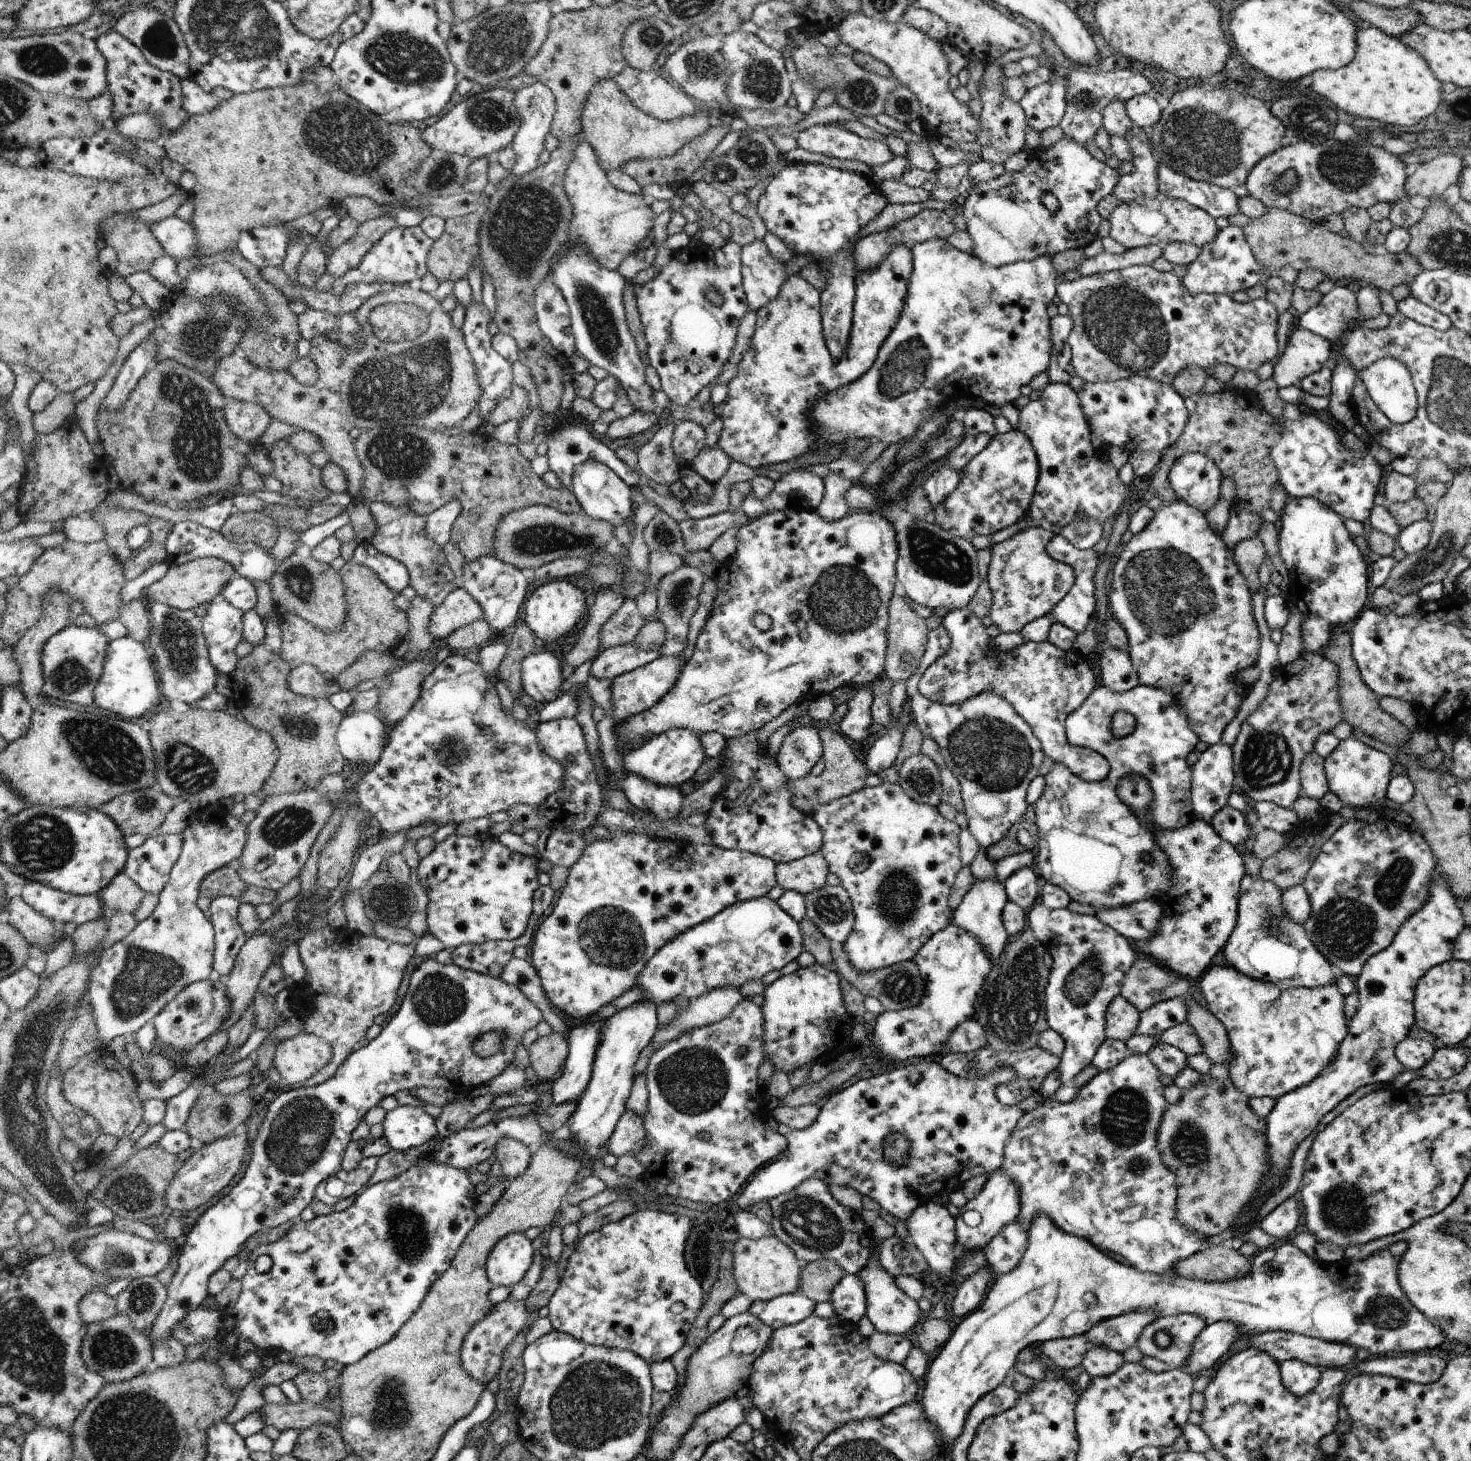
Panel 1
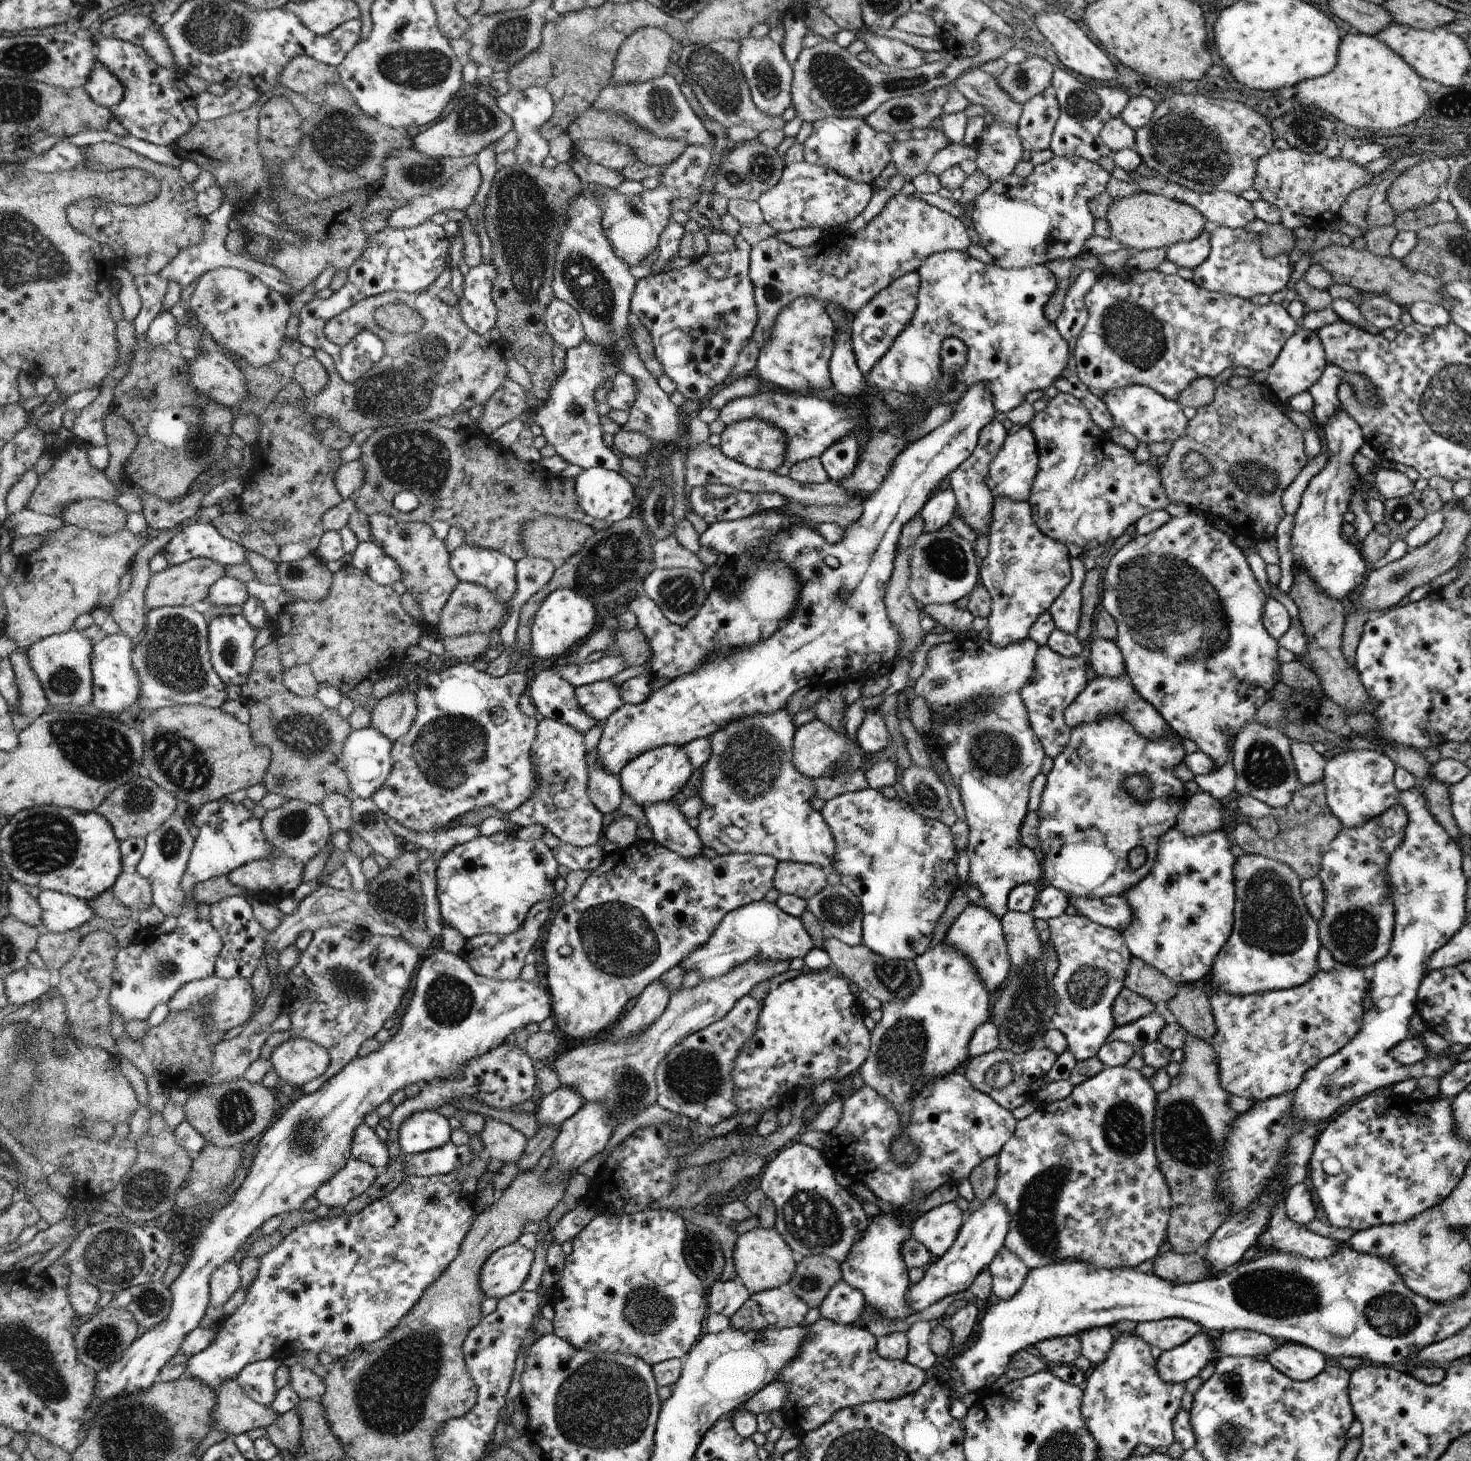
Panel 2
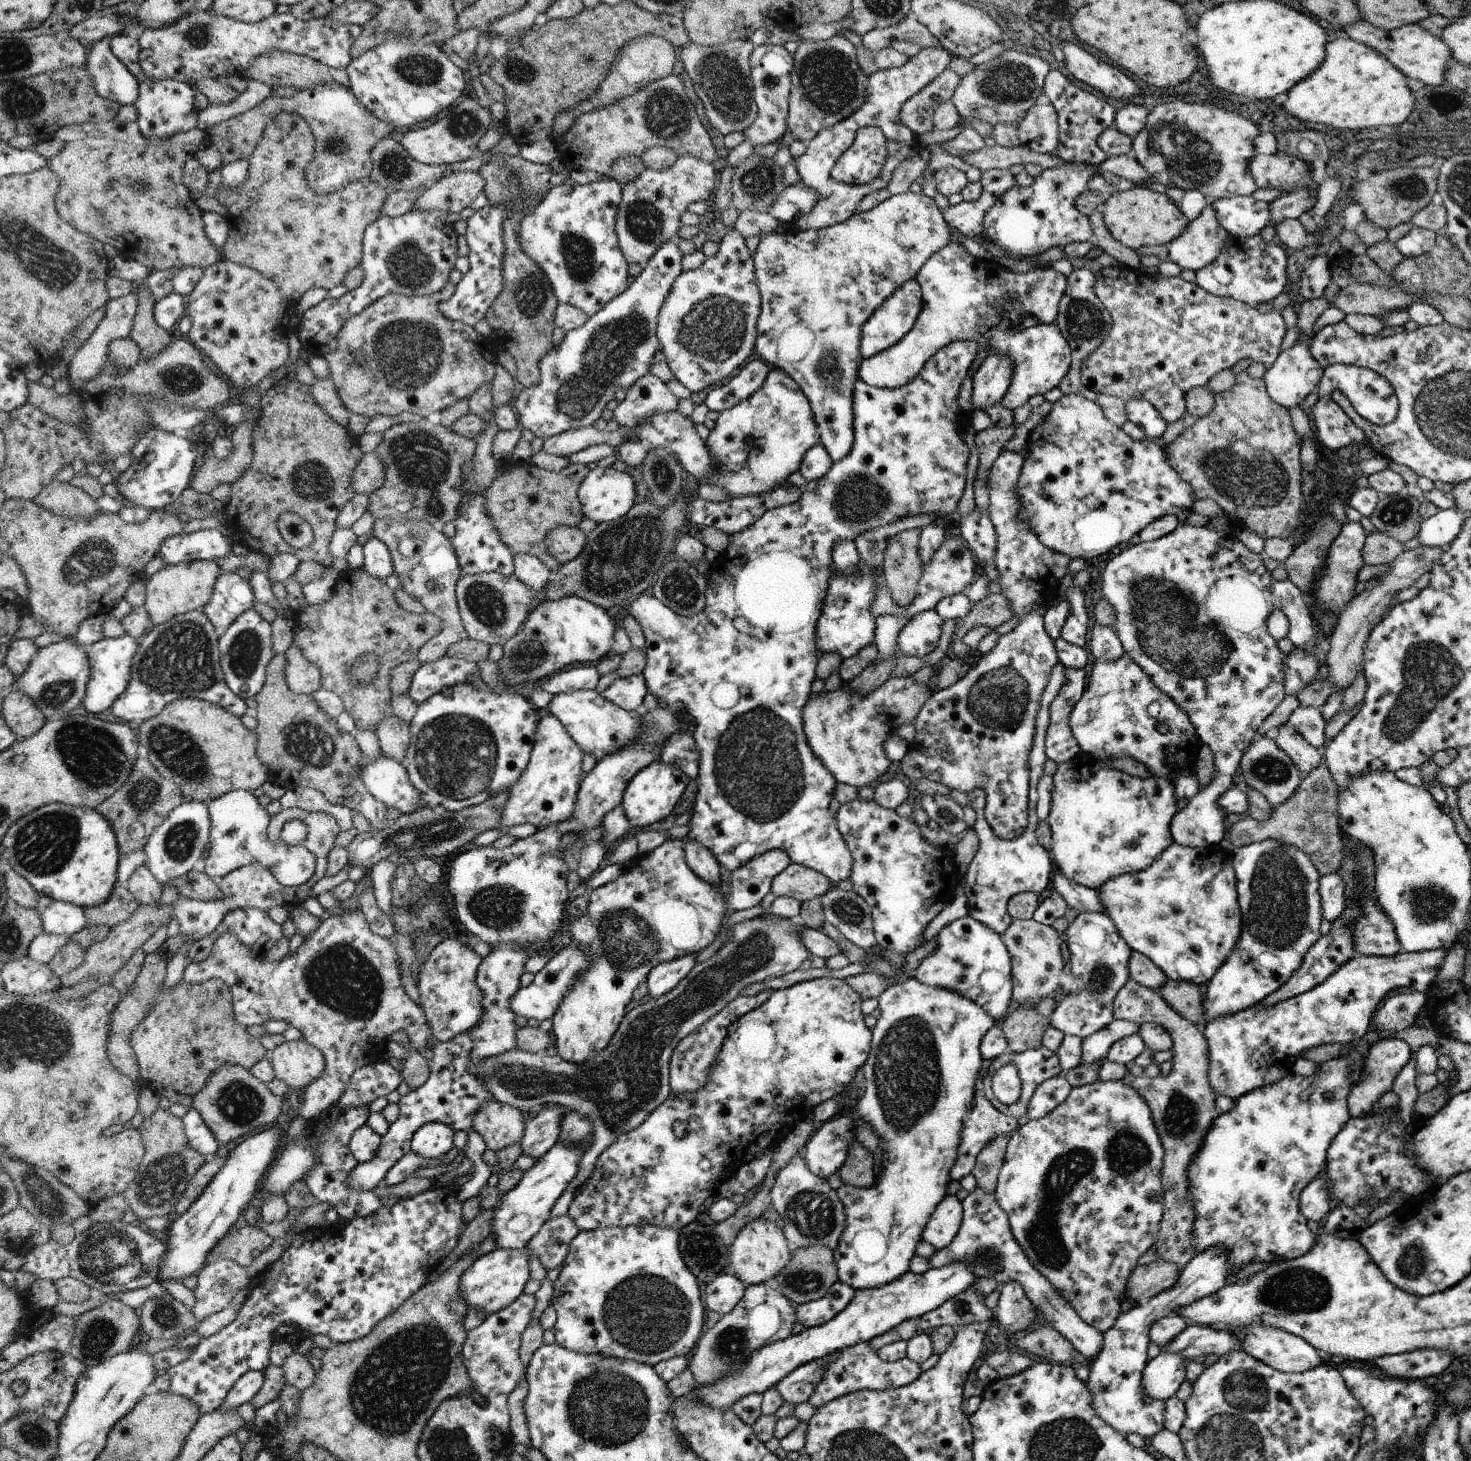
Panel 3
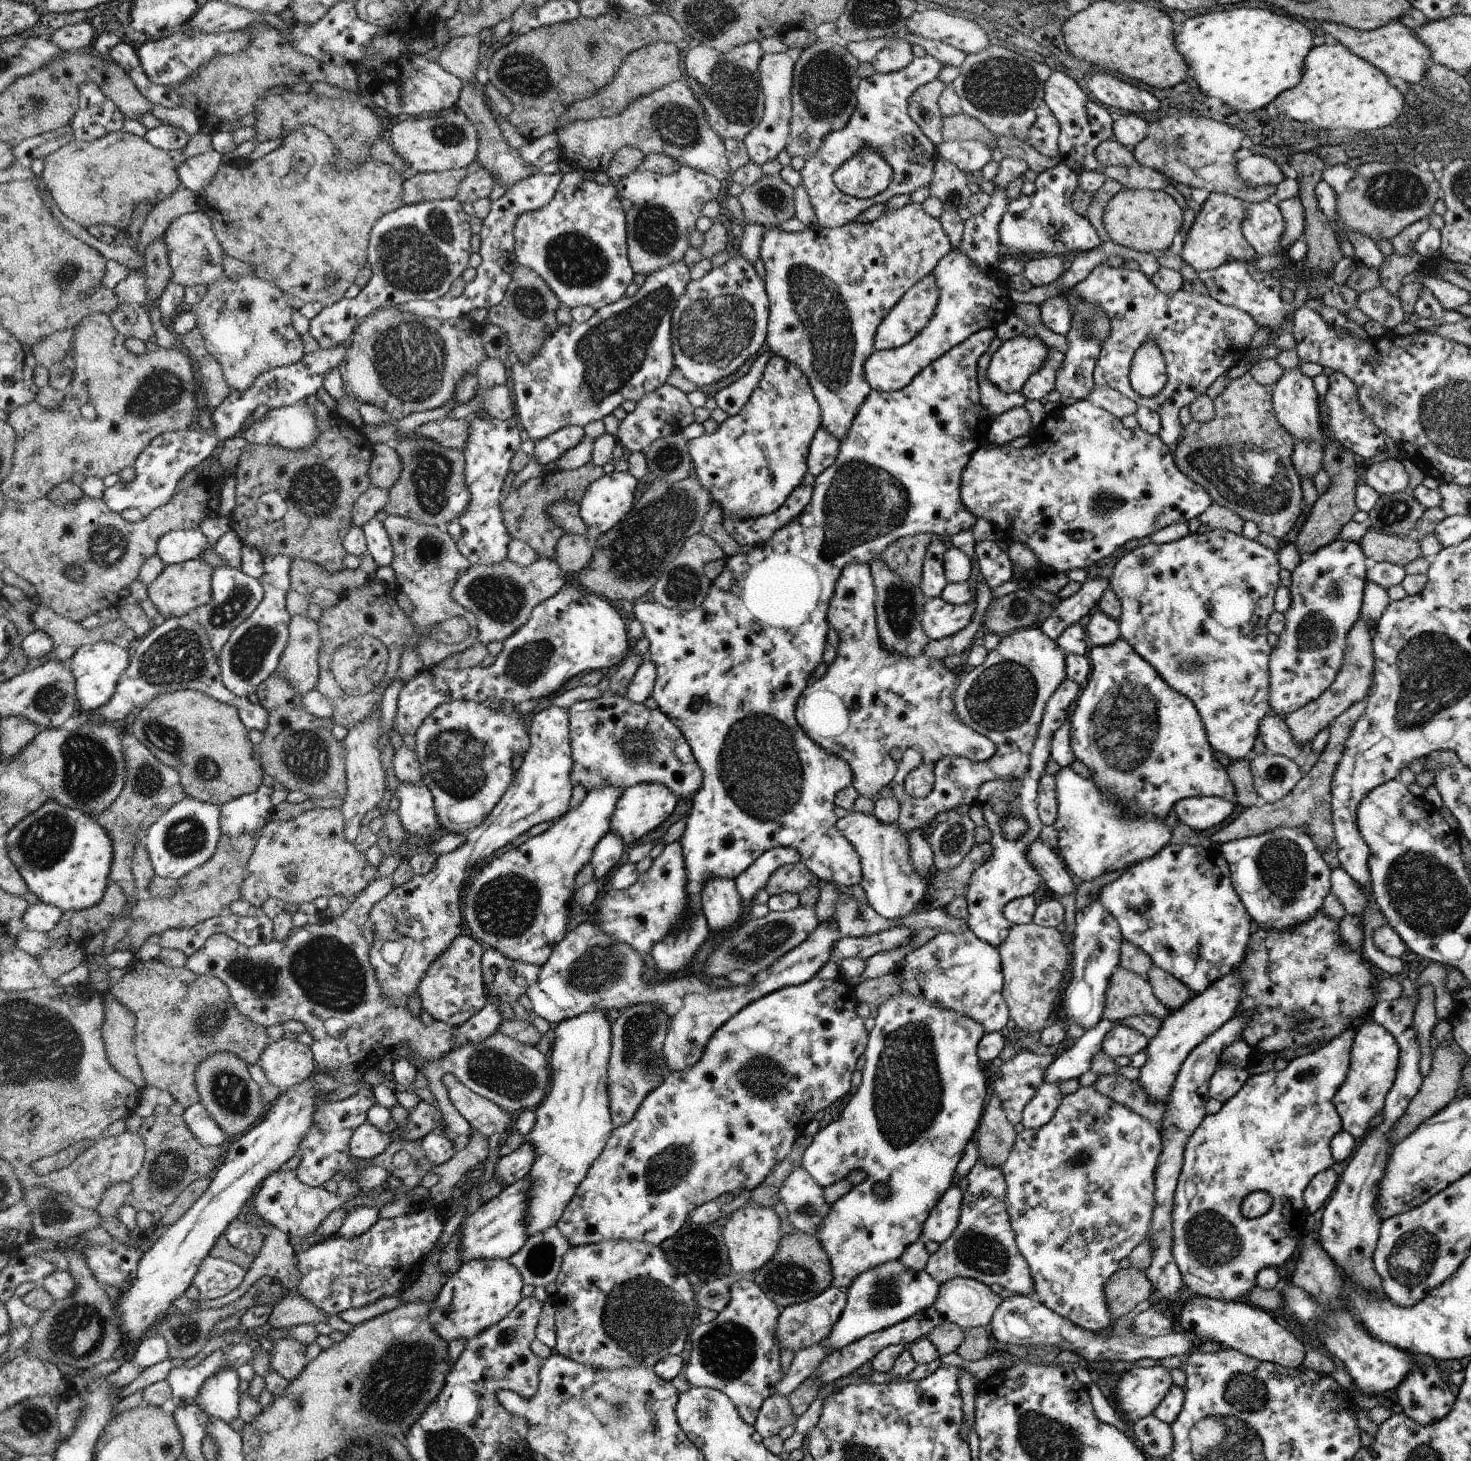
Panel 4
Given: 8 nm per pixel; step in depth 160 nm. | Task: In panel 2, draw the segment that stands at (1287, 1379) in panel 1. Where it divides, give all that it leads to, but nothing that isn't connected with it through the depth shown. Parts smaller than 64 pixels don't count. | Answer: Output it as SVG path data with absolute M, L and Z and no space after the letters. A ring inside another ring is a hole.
M1282 1343L1266 1360L1291 1379L1308 1382L1318 1376L1330 1362L1320 1351L1298 1343Z

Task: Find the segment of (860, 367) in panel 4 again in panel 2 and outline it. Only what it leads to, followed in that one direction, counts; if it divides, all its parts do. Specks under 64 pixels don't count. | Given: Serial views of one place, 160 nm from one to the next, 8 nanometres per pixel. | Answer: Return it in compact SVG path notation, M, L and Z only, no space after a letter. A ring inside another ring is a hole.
M908 190L895 194L880 214L862 230L849 234L839 232L828 234L824 232L820 239L806 248L794 248L787 242L770 237L758 245L751 247L750 252L750 277L755 287L755 304L758 306L759 322L756 323L753 338L756 340L759 350L764 347L770 338L772 326L776 324L776 316L782 312L782 308L788 308L796 298L800 296L814 296L824 306L828 302L836 302L850 314L856 315L864 304L868 304L876 294L879 294L888 286L904 275L917 271L931 256L947 250L967 252L971 246L970 236L966 231L967 224L962 224L959 218L948 214L936 206L928 204L924 199L915 197ZM846 435L838 442L832 443L819 459L828 473L829 480L838 482L855 470L859 460L858 440L854 435Z

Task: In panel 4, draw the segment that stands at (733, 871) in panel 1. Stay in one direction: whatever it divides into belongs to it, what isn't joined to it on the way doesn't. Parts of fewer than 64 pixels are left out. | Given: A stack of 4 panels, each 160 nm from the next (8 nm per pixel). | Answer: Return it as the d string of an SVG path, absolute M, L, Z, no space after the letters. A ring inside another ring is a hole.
M681 842L667 844L657 856L650 868L637 878L627 889L603 890L592 906L592 922L603 931L617 938L617 941L628 943L641 955L650 956L651 948L663 941L665 936L676 927L681 927L689 915L687 906L687 869ZM779 846L770 851L763 852L746 871L735 880L736 888L743 896L747 908L749 902L754 898L758 890L767 886L768 879L778 868L798 863L801 860L801 854L795 848ZM588 1011L574 1019L568 1019L556 1027L556 1040L553 1041L550 1058L552 1070L550 1091L535 1108L536 1124L527 1134L527 1140L535 1148L535 1162L527 1174L531 1177L531 1189L527 1194L527 1235L538 1235L556 1227L575 1198L577 1189L587 1178L596 1159L603 1154L611 1132L614 1130L611 1116L611 1096L609 1095L609 1060L611 1058L611 1024L604 1011Z

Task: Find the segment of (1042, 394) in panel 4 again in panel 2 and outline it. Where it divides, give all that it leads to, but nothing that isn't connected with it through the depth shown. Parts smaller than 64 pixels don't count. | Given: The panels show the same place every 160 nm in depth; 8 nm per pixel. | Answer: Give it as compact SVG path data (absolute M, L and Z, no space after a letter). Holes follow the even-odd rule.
M947 250L931 255L918 273L921 286L915 318L865 377L867 393L882 395L882 390L897 390L902 394L917 395L931 391L941 375L942 344L952 337L963 340L969 348L967 364L957 375L959 381L965 382L968 387L979 382L988 383L998 412L1010 412L1025 401L1028 392L1052 386L1069 365L1072 356L1069 344L1061 337L1055 323L1046 319L1044 312L1046 302L1056 290L1056 277L1046 265L1005 269L994 263L976 260L968 252Z

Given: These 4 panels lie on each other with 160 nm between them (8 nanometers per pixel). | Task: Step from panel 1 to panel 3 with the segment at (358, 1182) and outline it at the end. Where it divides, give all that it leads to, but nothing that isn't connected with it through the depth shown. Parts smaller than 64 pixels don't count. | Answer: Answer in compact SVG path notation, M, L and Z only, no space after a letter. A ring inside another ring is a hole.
M369 1104L342 1110L338 1107L327 1108L317 1117L308 1120L307 1133L315 1143L311 1144L315 1152L315 1163L311 1171L303 1176L308 1190L321 1202L328 1202L345 1222L364 1218L374 1214L381 1206L380 1199L372 1191L353 1191L347 1185L348 1173L359 1163L349 1149L349 1140L354 1131L367 1124L369 1117Z

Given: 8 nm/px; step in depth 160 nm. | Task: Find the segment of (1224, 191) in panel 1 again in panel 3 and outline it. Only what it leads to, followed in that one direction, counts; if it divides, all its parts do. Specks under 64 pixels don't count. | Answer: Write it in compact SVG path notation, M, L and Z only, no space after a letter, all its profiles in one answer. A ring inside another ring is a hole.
M1252 196L1216 199L1212 204L1218 222L1237 239L1260 235L1265 226L1273 224L1270 203Z

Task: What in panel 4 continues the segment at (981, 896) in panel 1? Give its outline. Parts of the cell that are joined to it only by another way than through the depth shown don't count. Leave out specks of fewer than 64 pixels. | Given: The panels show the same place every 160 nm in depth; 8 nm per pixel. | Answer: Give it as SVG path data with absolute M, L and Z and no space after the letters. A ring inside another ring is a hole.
M972 931L940 933L927 944L908 953L901 960L897 974L901 978L902 992L911 997L924 999L931 1005L941 1005L943 1009L953 1010L958 1015L978 1021L983 1025L986 1034L1001 1031L1010 1020L1010 1009L1003 997L1004 977L1002 957L999 947L993 947L990 943L980 940Z

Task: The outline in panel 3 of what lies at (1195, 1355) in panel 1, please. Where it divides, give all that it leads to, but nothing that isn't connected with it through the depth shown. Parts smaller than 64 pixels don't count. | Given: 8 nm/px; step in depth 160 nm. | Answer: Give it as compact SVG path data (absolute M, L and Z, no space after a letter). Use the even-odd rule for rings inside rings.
M1160 1353L1148 1361L1141 1376L1141 1391L1150 1399L1166 1402L1180 1388L1187 1362L1178 1353Z

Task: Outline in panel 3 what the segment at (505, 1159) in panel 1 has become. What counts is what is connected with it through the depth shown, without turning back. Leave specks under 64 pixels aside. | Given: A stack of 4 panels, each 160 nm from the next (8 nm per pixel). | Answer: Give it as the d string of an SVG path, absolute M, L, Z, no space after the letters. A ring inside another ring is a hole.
M486 1101L473 1118L474 1129L494 1152L520 1142L525 1129L525 1114L519 1108L498 1102Z

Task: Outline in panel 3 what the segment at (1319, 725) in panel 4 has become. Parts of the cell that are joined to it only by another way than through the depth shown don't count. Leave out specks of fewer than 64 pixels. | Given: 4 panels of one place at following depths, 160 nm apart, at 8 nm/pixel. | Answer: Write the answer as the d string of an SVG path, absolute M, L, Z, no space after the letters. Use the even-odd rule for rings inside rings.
M1420 546L1415 549L1409 549L1406 552L1399 554L1396 560L1393 560L1389 565L1389 572L1379 579L1376 579L1374 588L1366 588L1359 590L1358 594L1347 604L1347 607L1341 612L1337 625L1335 626L1327 646L1327 677L1316 679L1314 683L1310 683L1303 691L1300 691L1297 696L1299 704L1303 707L1318 707L1322 708L1330 695L1335 692L1342 691L1351 686L1356 680L1356 677L1363 672L1364 662L1364 647L1366 641L1372 632L1372 629L1380 624L1380 621L1389 611L1390 606L1394 605L1394 598L1397 597L1397 592L1408 587L1412 587L1414 582L1424 574L1430 572L1433 564L1443 555L1445 548Z

